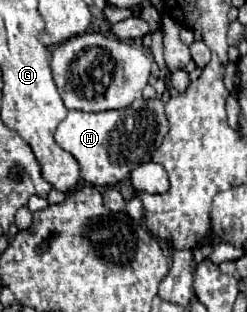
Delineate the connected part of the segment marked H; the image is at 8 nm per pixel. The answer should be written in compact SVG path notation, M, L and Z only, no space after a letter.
M155 97L149 101L137 99L133 105L117 111L69 111L57 127L55 141L79 161L81 177L89 185L109 187L127 179L129 173L145 161L151 161L153 151L161 145L167 131L169 123L165 119L163 103L159 97Z

